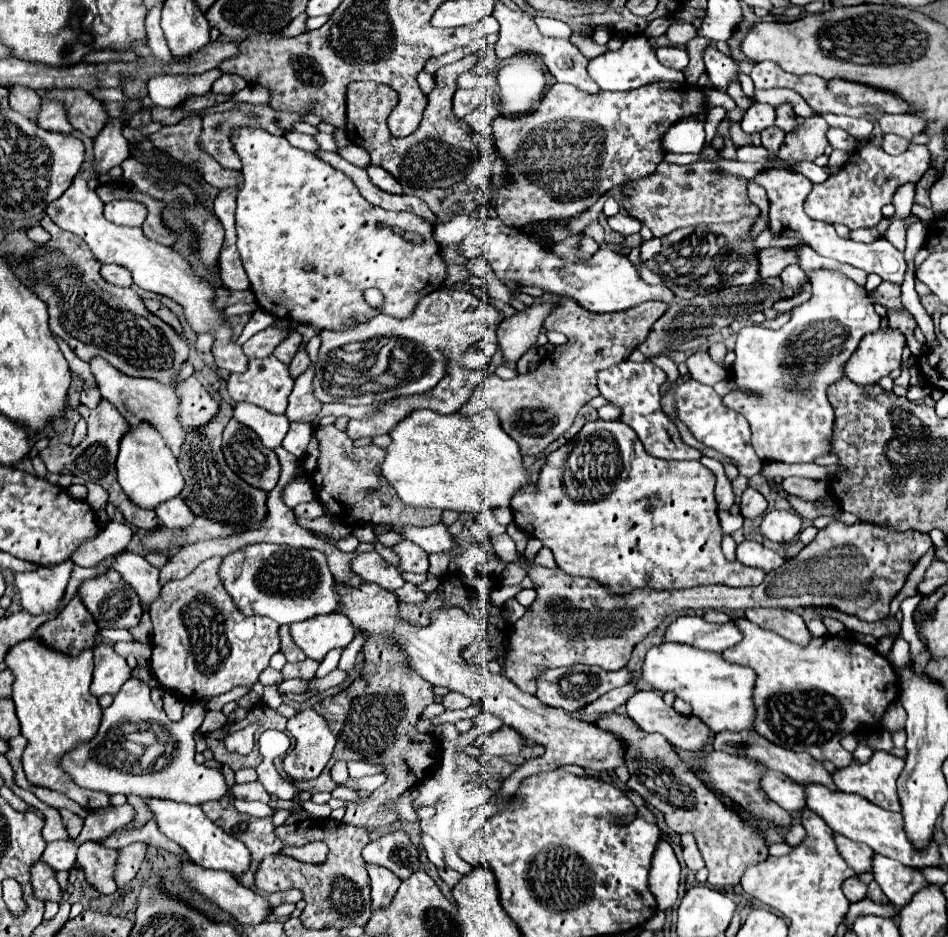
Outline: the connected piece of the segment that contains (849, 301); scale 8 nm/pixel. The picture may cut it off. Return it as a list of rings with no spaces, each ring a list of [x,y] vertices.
[[[819,270],[811,272],[809,278],[813,296],[805,304],[793,308],[793,316],[783,328],[769,330],[753,324],[741,328],[737,334],[737,358],[731,368],[737,390],[727,394],[723,404],[745,416],[753,432],[751,444],[763,462],[813,462],[815,458],[829,454],[835,432],[835,412],[827,400],[827,388],[845,376],[843,368],[855,348],[863,336],[875,332],[881,322],[879,314],[873,310],[873,302],[865,296],[863,286],[855,284],[847,276],[831,270]]]

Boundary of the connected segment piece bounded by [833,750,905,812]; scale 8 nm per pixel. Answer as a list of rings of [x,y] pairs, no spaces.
[[[875,750],[871,760],[861,764],[853,760],[849,766],[833,772],[833,782],[843,792],[853,792],[869,802],[899,812],[899,798],[895,790],[895,780],[905,766],[903,758],[891,752]]]

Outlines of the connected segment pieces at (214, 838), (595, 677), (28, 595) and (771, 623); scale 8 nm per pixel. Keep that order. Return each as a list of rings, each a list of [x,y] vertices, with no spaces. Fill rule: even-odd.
[[[145,798],[147,808],[153,812],[153,820],[157,822],[157,828],[173,842],[177,842],[189,858],[203,866],[213,870],[227,870],[231,874],[241,874],[249,866],[249,850],[241,844],[241,840],[229,836],[219,826],[215,826],[199,806],[171,802],[171,800],[157,800],[157,798]]]
[[[547,668],[543,672],[543,676],[537,676],[537,698],[541,698],[541,702],[545,702],[547,706],[555,706],[555,708],[563,708],[567,712],[575,712],[579,708],[583,708],[585,704],[597,700],[599,696],[603,696],[605,692],[613,690],[613,688],[619,688],[619,686],[625,686],[627,682],[631,680],[631,672],[627,668],[621,668],[621,670],[615,670],[615,672],[607,672],[607,670],[601,670],[601,668],[585,668],[583,674],[581,674],[581,668]],[[577,672],[577,682],[573,682],[571,686],[563,688],[561,686],[561,680],[569,674],[575,674]]]
[[[59,564],[57,568],[41,566],[35,572],[13,572],[23,608],[33,614],[55,610],[61,602],[73,566],[75,564]]]
[[[787,608],[747,610],[745,618],[765,630],[771,630],[771,632],[783,636],[785,640],[789,640],[793,644],[799,644],[799,646],[807,646],[813,638],[803,622],[803,618],[797,612],[787,610]]]

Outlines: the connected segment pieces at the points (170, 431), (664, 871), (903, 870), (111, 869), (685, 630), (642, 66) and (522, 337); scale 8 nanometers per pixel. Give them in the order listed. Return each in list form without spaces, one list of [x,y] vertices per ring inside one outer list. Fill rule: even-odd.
[[[99,356],[91,358],[89,366],[91,366],[91,372],[93,372],[93,376],[95,376],[97,384],[99,384],[101,396],[105,400],[109,400],[111,404],[115,404],[117,410],[125,416],[125,420],[131,426],[139,424],[139,422],[153,424],[161,432],[161,436],[165,438],[165,442],[173,450],[173,454],[179,456],[179,446],[185,440],[185,430],[177,420],[177,404],[179,404],[179,400],[177,400],[177,394],[175,394],[175,386],[167,386],[167,384],[161,384],[161,382],[149,380],[149,378],[125,376],[123,372],[119,372],[111,364],[105,364],[105,360],[99,358]]]
[[[661,840],[653,854],[651,870],[649,870],[649,890],[657,900],[659,910],[673,908],[677,900],[677,886],[679,886],[679,872],[681,866],[675,858],[673,848],[669,842]]]
[[[873,854],[873,876],[875,882],[881,886],[885,896],[889,896],[891,904],[905,906],[917,890],[921,890],[927,880],[921,876],[921,872],[903,866],[897,860],[891,860],[881,854]]]
[[[83,842],[79,846],[77,862],[83,866],[89,884],[93,884],[99,892],[115,892],[115,868],[117,868],[119,852],[103,846],[101,842]]]
[[[679,616],[667,626],[661,638],[663,642],[679,642],[701,650],[723,652],[741,640],[741,632],[733,622],[711,624],[699,616]]]
[[[627,36],[623,46],[617,52],[605,52],[603,56],[589,60],[587,72],[601,90],[633,90],[651,82],[683,82],[685,80],[683,72],[677,72],[659,64],[645,36]]]
[[[533,304],[529,310],[507,318],[497,328],[497,340],[505,362],[517,362],[535,346],[549,308],[553,308],[553,304]]]

